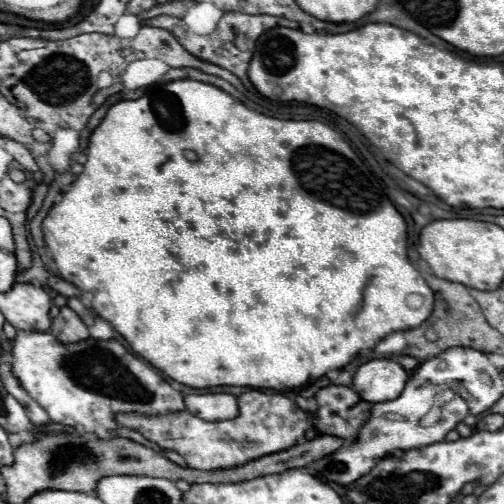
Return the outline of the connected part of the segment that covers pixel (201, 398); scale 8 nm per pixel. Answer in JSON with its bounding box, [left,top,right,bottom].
[184,394,238,422]

